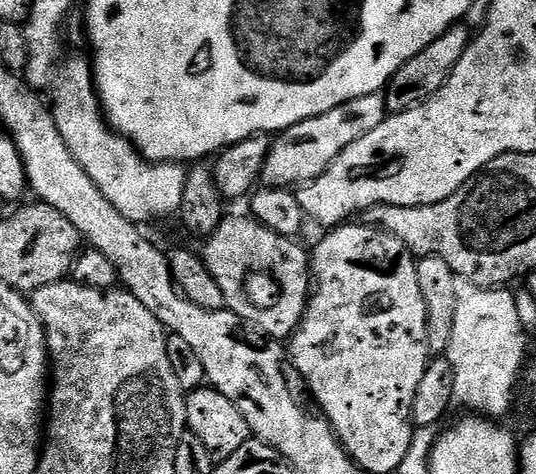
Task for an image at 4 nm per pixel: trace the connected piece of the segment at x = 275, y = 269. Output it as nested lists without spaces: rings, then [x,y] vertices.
[[[223,217],[216,232],[201,243],[200,253],[208,272],[216,276],[220,292],[224,292],[226,309],[240,316],[243,322],[257,328],[263,335],[274,340],[286,340],[297,330],[306,316],[306,307],[312,293],[312,267],[310,254],[292,238],[285,238],[268,228],[264,228],[253,217]]]

